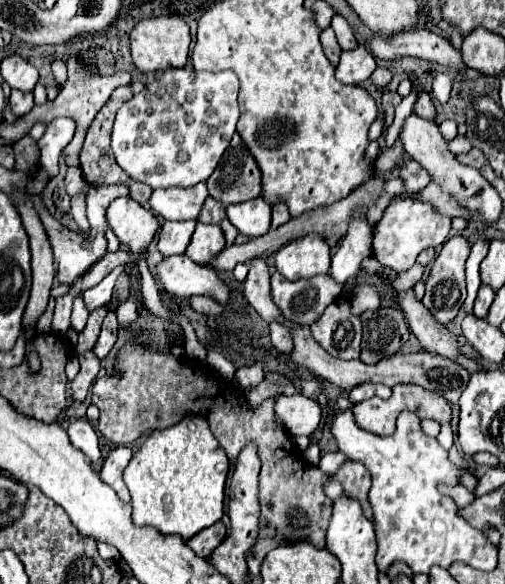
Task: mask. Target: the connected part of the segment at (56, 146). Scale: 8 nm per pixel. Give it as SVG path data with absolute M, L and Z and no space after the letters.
M54 118L44 136L38 142L40 148L40 168L44 168L50 178L59 173L59 159L62 148L70 144L76 132L76 122L72 118Z

